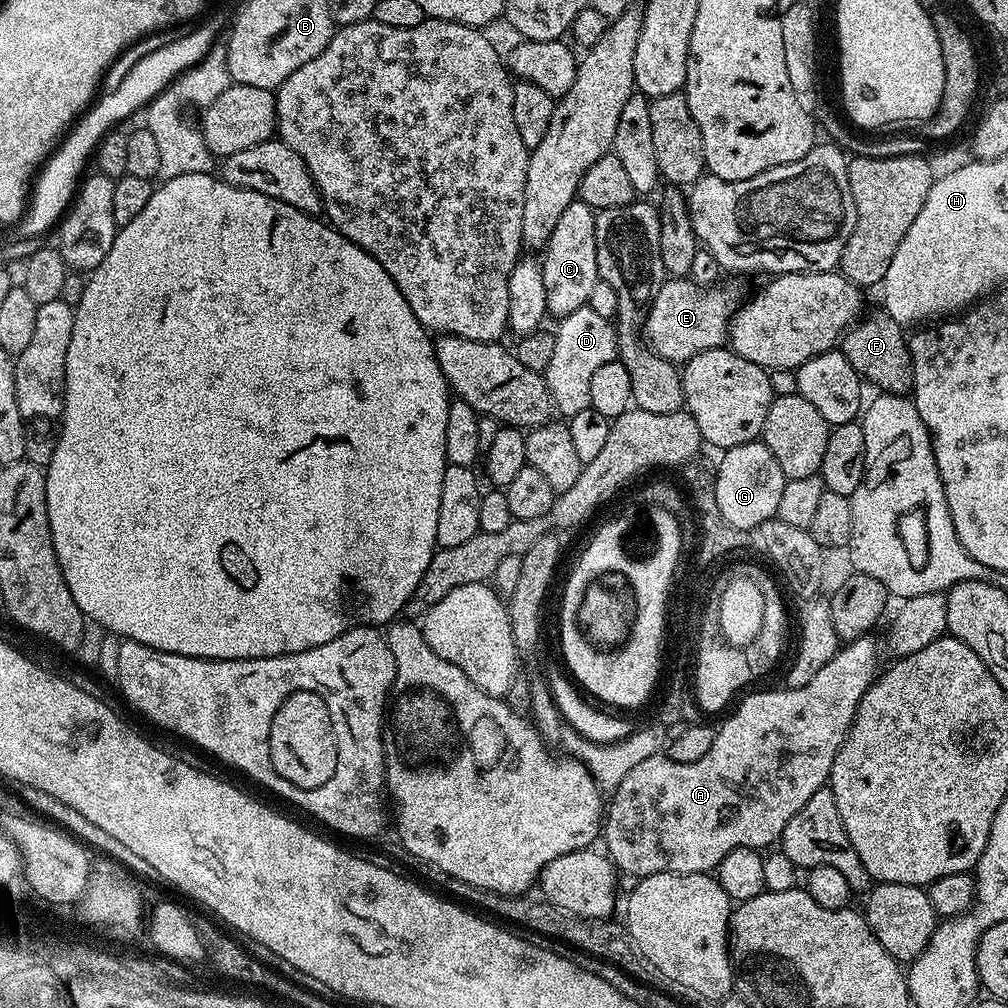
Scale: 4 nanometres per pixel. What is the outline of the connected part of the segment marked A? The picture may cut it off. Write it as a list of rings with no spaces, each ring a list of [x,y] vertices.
[[[871,634],[859,636],[857,640],[849,640],[841,647],[840,651],[834,654],[834,658],[830,658],[830,662],[826,662],[826,666],[822,666],[822,670],[818,670],[818,674],[814,674],[814,678],[810,678],[810,682],[806,682],[806,686],[801,688],[784,686],[781,687],[782,689],[772,688],[769,692],[749,691],[731,709],[732,717],[724,725],[719,725],[716,728],[714,746],[710,746],[710,750],[706,754],[702,754],[702,758],[698,758],[698,762],[674,762],[667,754],[646,758],[646,762],[638,762],[638,766],[634,766],[634,770],[630,770],[630,774],[626,774],[626,778],[622,778],[618,787],[611,789],[612,801],[609,799],[606,804],[606,815],[602,820],[602,844],[604,840],[605,846],[603,845],[603,847],[606,849],[608,859],[616,865],[621,873],[629,872],[632,878],[643,878],[663,872],[673,872],[674,874],[706,872],[712,874],[719,868],[722,858],[726,858],[726,854],[730,854],[730,850],[739,848],[764,850],[772,846],[767,846],[767,844],[772,844],[775,840],[777,843],[783,837],[790,818],[794,818],[794,814],[798,814],[798,810],[802,810],[802,806],[806,806],[806,802],[810,802],[810,798],[814,798],[814,794],[819,788],[828,784],[828,775],[832,769],[834,758],[838,754],[842,742],[848,736],[848,731],[854,722],[856,711],[866,690],[876,681],[878,669],[881,667],[879,664],[880,652],[876,649],[876,640]]]

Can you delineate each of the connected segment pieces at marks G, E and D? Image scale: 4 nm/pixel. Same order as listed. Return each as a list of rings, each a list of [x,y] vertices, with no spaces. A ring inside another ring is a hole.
[[[759,439],[734,446],[723,453],[715,465],[717,502],[722,518],[739,531],[752,532],[762,522],[773,519],[782,498],[784,475],[774,454]]]
[[[690,278],[665,279],[663,289],[653,300],[644,318],[642,336],[648,347],[677,366],[687,364],[690,358],[708,348],[725,347],[738,300],[720,287],[704,287]]]
[[[587,305],[574,310],[561,319],[560,328],[555,331],[555,344],[552,358],[543,372],[547,388],[553,395],[553,405],[557,413],[564,418],[578,414],[579,411],[591,407],[590,383],[595,371],[606,362],[617,359],[618,337],[611,321],[600,317]]]

